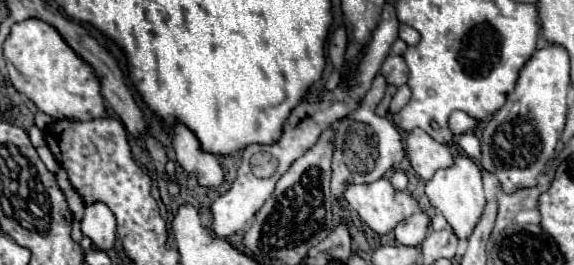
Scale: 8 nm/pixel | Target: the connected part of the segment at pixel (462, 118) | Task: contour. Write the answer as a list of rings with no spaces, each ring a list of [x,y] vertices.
[[[454,112],[454,114],[450,116],[450,128],[452,128],[452,132],[454,132],[456,136],[460,136],[460,134],[464,134],[464,132],[470,132],[470,130],[474,130],[476,126],[478,126],[478,120],[472,118],[472,116],[468,116],[466,112]]]

